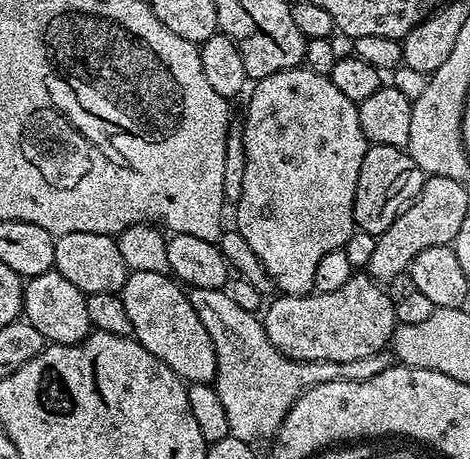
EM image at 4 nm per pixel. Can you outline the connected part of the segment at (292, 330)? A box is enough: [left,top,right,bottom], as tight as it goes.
[263,274,398,364]

